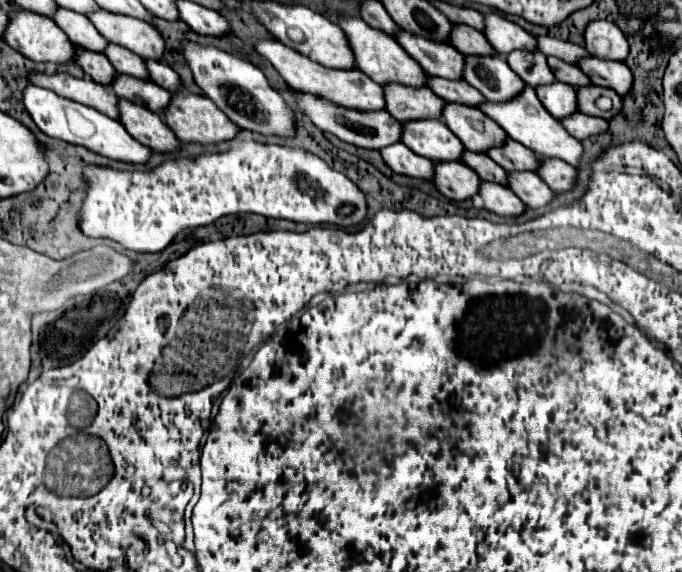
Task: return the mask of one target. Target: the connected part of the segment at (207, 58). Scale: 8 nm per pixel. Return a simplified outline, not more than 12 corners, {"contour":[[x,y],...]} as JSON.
{"contour":[[184,42],[196,84],[234,124],[294,138],[260,68]]}

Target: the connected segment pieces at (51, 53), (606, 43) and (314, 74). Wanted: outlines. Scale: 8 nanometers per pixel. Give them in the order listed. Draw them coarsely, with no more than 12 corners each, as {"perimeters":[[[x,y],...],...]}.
{"perimeters":[[[10,14],[4,38],[34,62],[74,62],[74,44],[52,18]],[[606,20],[586,28],[586,50],[600,60],[624,62],[628,40]],[[276,40],[254,46],[296,90],[348,110],[384,110],[364,72],[324,68]]]}

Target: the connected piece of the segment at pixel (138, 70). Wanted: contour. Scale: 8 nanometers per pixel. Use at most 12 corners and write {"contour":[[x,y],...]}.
{"contour":[[108,44],[106,56],[112,66],[140,80],[150,72],[134,52]]}

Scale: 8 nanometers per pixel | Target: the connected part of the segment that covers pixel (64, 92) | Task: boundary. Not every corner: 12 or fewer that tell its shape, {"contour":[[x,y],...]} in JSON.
{"contour":[[30,74],[30,82],[120,120],[118,96],[90,78]]}

